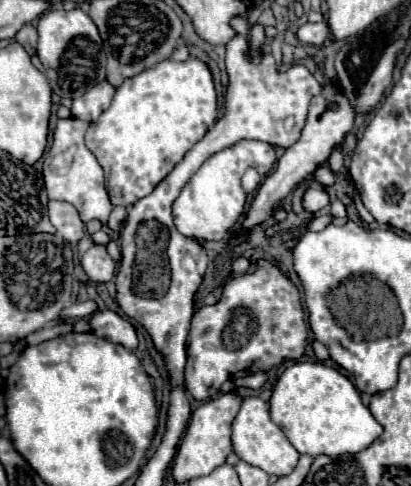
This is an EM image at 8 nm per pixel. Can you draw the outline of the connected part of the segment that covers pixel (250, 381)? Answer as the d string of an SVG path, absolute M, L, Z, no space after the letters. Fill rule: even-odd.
M259 372L255 376L243 376L243 378L235 378L233 380L235 386L245 386L245 388L261 388L267 382L267 374Z

